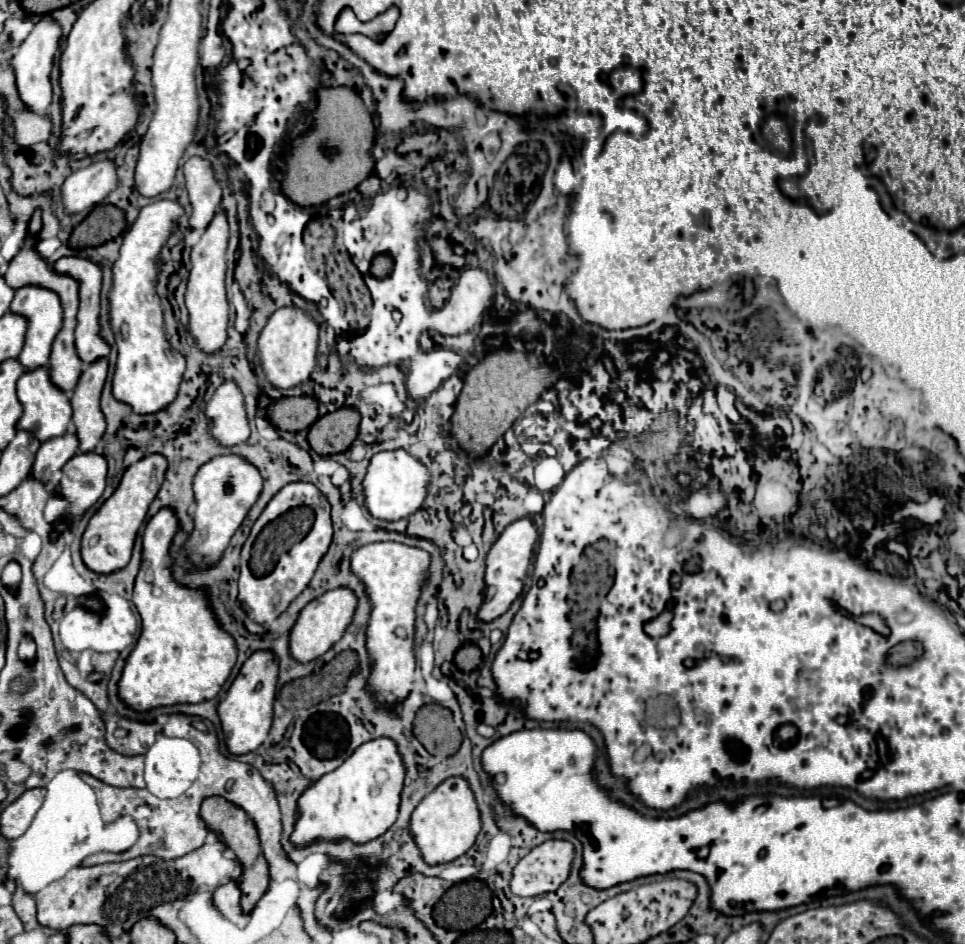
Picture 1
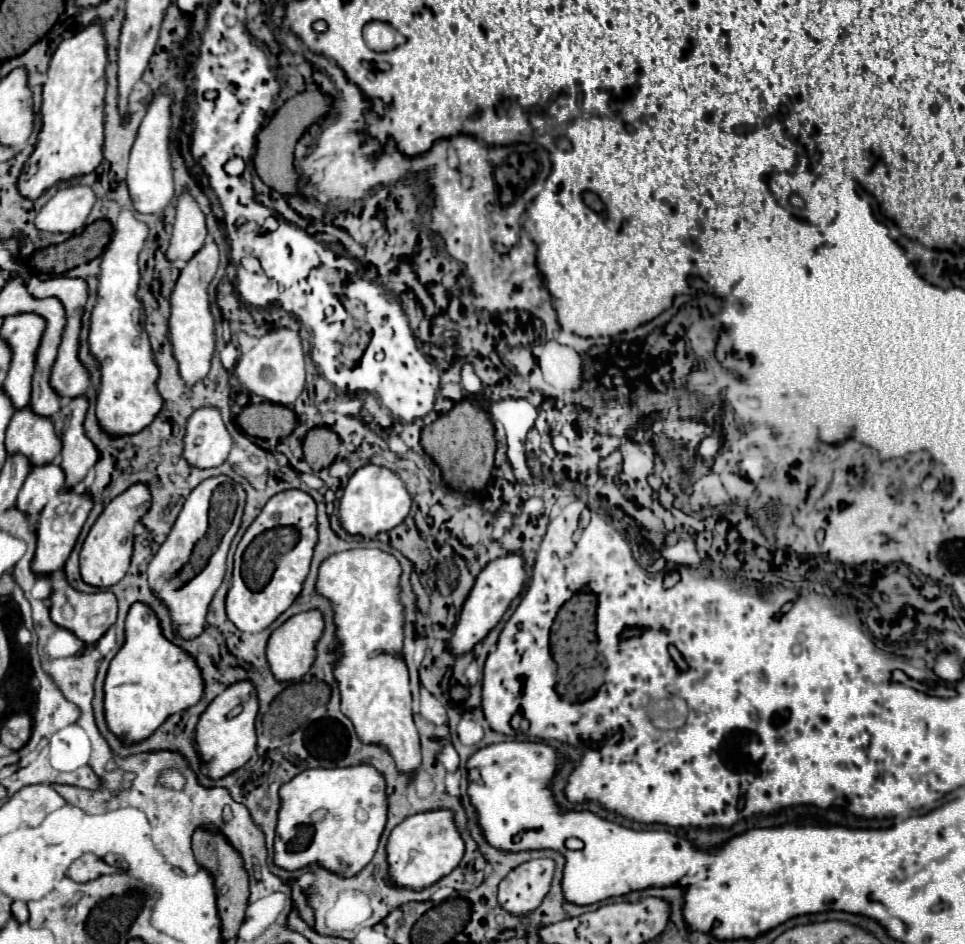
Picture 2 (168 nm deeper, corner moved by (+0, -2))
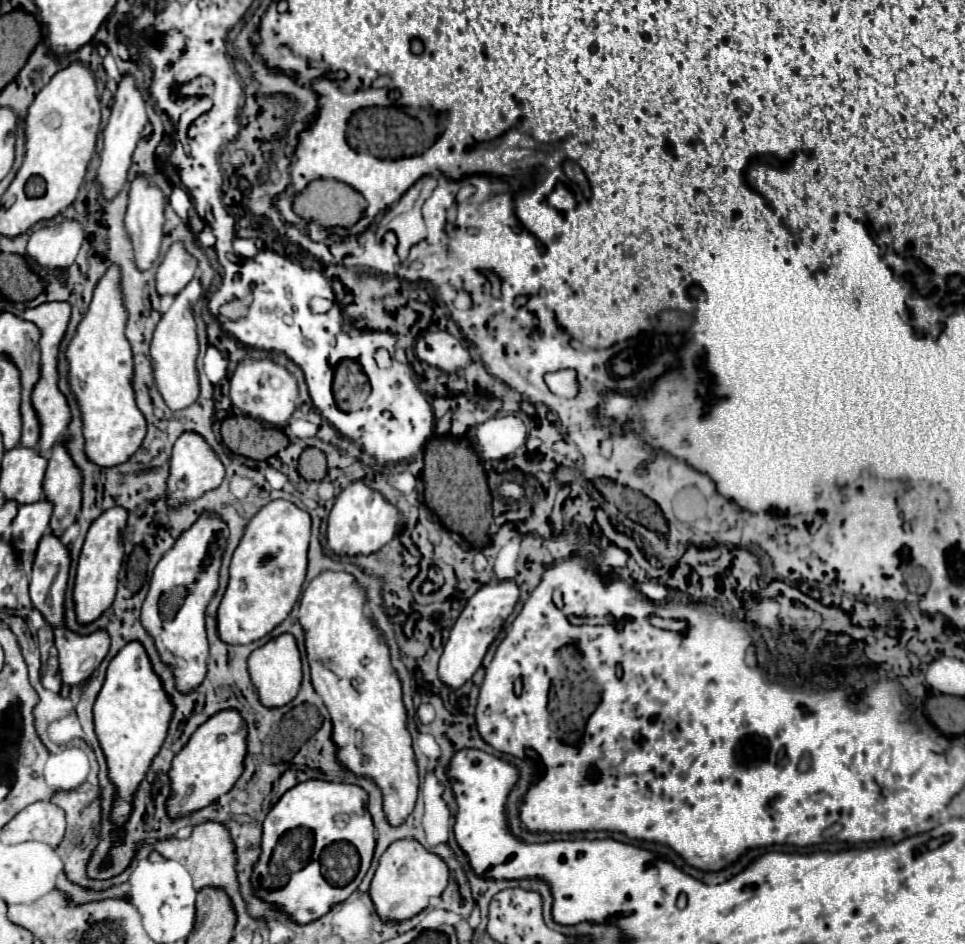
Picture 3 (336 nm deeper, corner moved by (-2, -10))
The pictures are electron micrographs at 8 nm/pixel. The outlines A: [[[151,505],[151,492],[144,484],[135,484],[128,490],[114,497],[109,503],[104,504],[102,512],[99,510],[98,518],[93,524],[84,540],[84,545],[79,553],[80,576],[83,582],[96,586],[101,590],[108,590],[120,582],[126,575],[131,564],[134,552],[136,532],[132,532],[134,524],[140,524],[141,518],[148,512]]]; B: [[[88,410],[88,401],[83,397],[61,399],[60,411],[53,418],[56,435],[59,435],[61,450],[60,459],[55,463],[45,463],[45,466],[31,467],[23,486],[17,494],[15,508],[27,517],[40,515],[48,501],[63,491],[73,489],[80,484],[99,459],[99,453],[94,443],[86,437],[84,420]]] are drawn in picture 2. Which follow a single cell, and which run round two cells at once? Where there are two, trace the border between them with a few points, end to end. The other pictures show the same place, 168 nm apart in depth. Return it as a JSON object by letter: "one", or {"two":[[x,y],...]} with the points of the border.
{"A":"one","B":{"two":[[58,462],[64,475],[64,488]]}}

